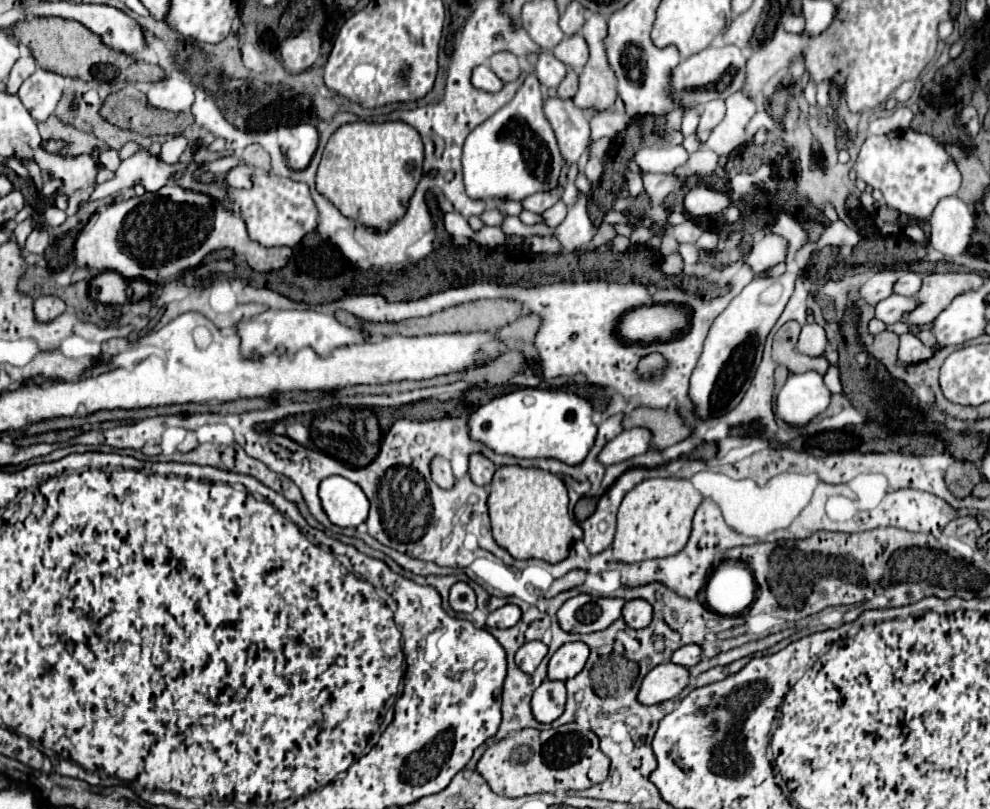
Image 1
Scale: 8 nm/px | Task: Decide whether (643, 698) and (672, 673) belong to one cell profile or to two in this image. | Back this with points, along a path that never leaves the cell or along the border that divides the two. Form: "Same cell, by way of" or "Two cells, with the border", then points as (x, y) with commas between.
Same cell, by way of (657, 688)

